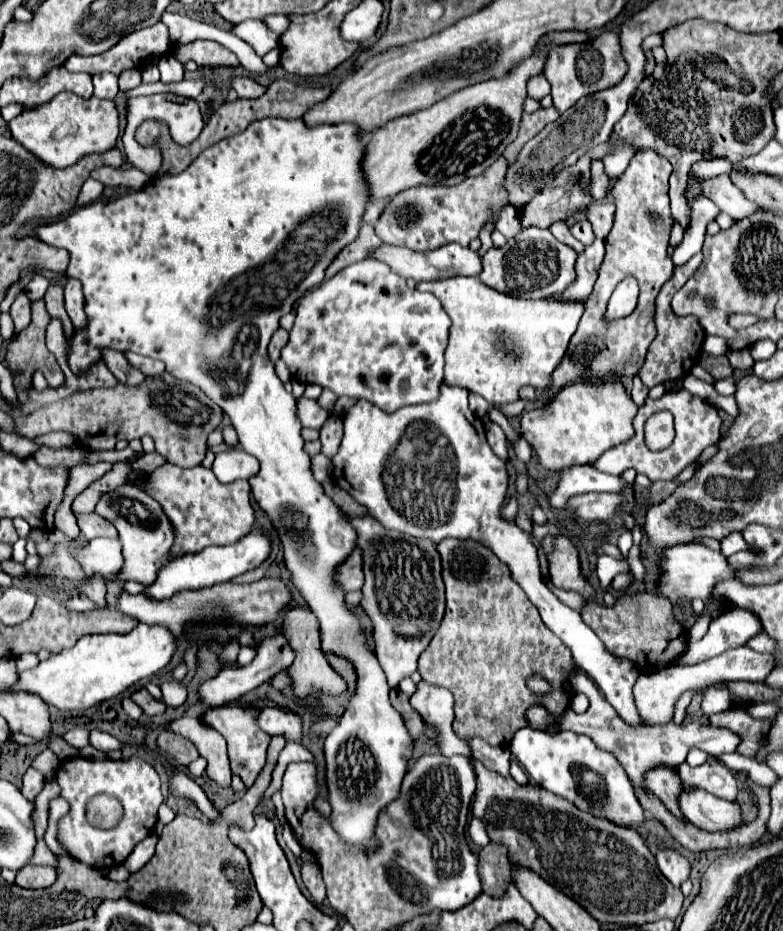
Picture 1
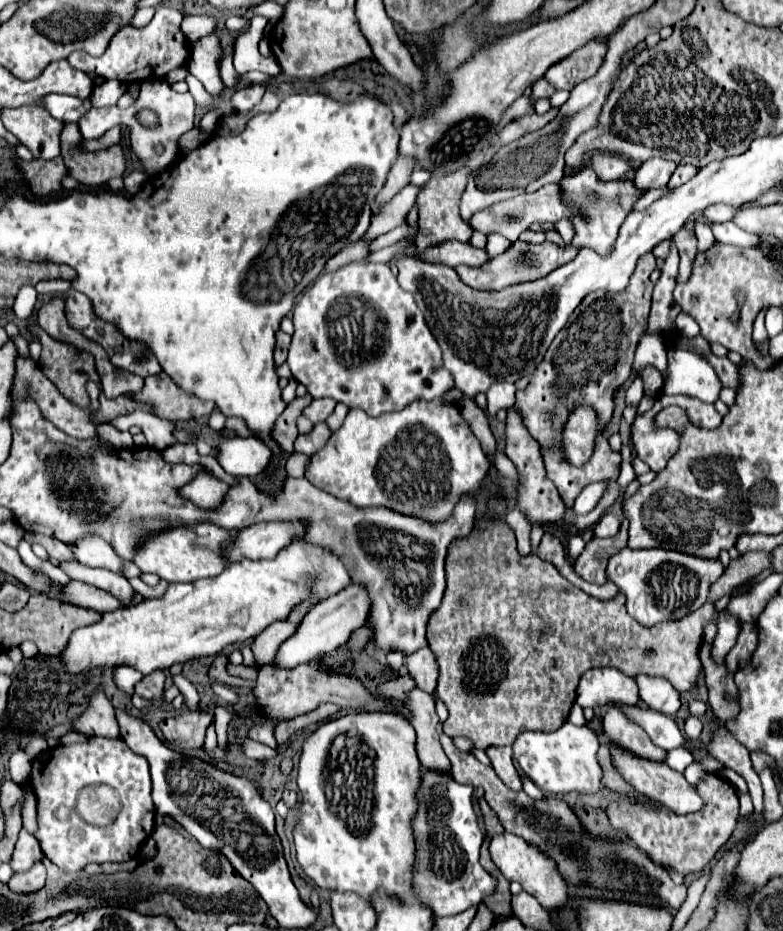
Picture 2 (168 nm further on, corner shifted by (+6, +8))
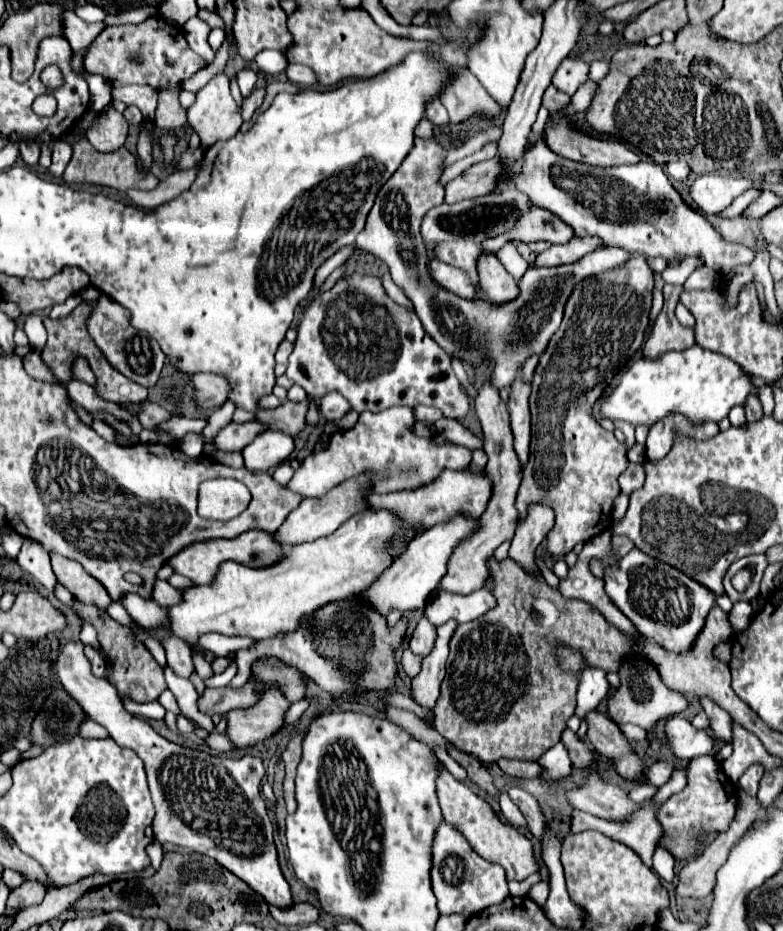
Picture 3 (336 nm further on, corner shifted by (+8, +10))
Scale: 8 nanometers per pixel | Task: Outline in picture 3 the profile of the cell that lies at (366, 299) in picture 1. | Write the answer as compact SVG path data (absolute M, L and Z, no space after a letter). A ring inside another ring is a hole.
M350 274L338 280L334 288L318 294L306 306L298 322L298 338L288 358L286 376L302 386L308 396L314 396L314 400L320 400L328 392L340 392L356 412L428 404L440 408L446 418L462 420L470 408L470 400L452 370L450 356L426 334L416 312L396 304L382 288L380 278L364 274Z

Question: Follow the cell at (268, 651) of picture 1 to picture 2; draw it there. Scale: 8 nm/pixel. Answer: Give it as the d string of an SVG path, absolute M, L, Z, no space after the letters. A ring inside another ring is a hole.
M350 584L346 590L338 592L330 602L322 602L306 614L306 618L302 620L302 626L294 632L294 636L290 636L288 640L284 640L280 644L278 654L276 654L276 664L280 668L294 668L298 664L312 662L318 654L334 652L344 642L348 642L348 638L354 630L368 624L370 610L372 610L372 600L368 596L366 586Z

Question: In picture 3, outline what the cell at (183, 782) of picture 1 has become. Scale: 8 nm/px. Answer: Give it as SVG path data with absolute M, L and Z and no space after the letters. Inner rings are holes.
M68 642L62 648L58 662L56 662L58 678L64 686L64 690L80 704L80 708L92 720L102 724L120 746L132 748L142 758L144 768L146 768L146 776L148 776L152 802L156 808L156 816L152 822L156 840L160 840L162 844L174 842L178 846L186 846L194 852L202 852L202 854L214 858L218 864L222 864L232 874L236 874L240 880L244 880L254 892L264 896L264 900L268 904L276 906L280 910L288 910L290 906L294 906L290 886L288 886L288 882L280 870L280 864L278 864L278 852L276 852L276 844L272 838L274 826L272 826L272 820L268 816L266 802L264 802L262 790L260 790L262 778L266 774L262 760L256 756L244 756L240 760L210 756L202 750L192 750L192 748L186 748L186 746L180 746L180 744L174 744L174 742L162 738L160 734L156 734L150 728L150 724L144 718L138 718L138 716L124 710L116 688L106 678L94 678L92 676L90 662L86 660L82 648L84 648L82 642Z

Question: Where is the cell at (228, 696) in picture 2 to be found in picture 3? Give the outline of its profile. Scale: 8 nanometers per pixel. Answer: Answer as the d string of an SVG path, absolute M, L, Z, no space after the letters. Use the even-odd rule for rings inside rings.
M194 654L192 658L194 658L194 668L196 668L196 672L198 672L198 676L200 676L202 680L208 680L210 676L214 676L210 664L208 664L200 654Z

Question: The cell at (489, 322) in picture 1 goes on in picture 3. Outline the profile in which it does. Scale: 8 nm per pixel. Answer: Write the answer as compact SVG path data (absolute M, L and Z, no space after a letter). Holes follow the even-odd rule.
M414 138L414 146L400 168L380 188L376 202L368 214L366 228L356 236L356 246L388 264L392 280L414 304L424 330L450 354L450 358L460 360L460 354L464 352L464 362L472 362L472 366L476 368L476 360L492 352L492 356L496 356L496 368L492 368L492 384L496 384L496 388L504 388L510 386L512 380L516 380L518 370L524 366L526 358L544 352L548 340L560 326L564 304L568 302L572 288L588 276L620 268L620 264L626 264L632 254L624 252L624 248L600 246L596 248L596 252L590 252L576 264L564 264L556 268L528 268L528 272L518 280L520 296L516 296L512 304L500 304L502 308L496 308L496 304L486 298L464 300L452 292L436 288L436 284L432 284L432 278L428 276L430 258L420 238L420 222L432 206L444 200L444 188L438 184L442 158L442 146L436 140Z

